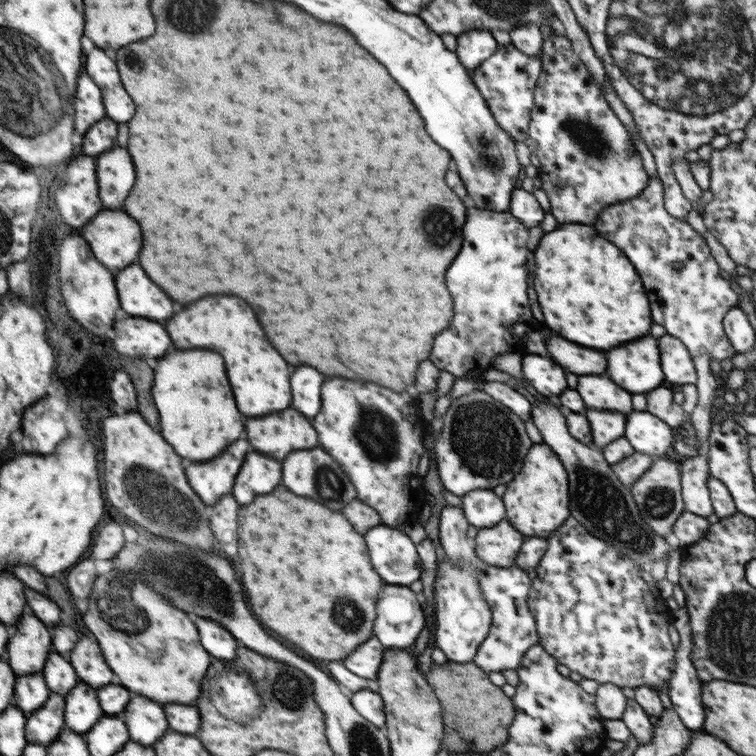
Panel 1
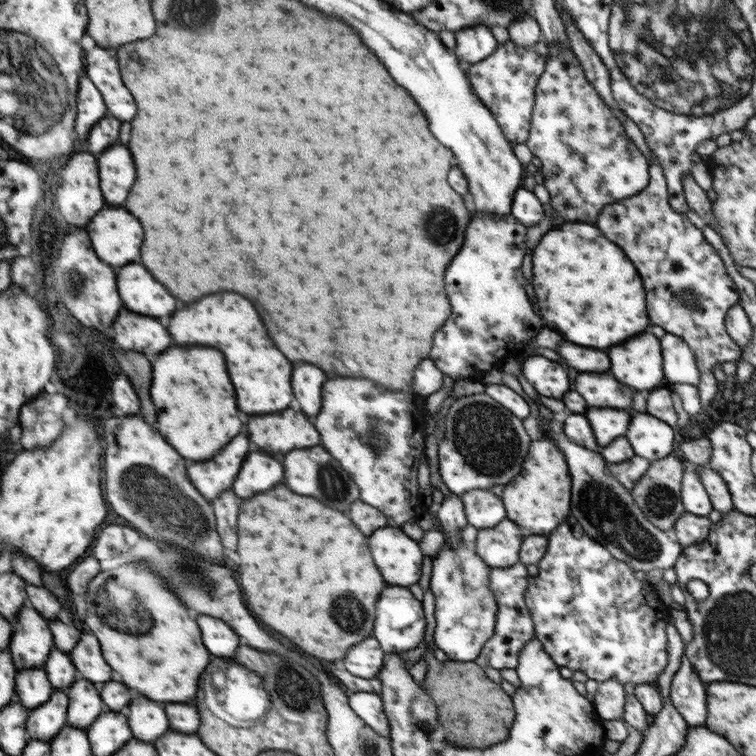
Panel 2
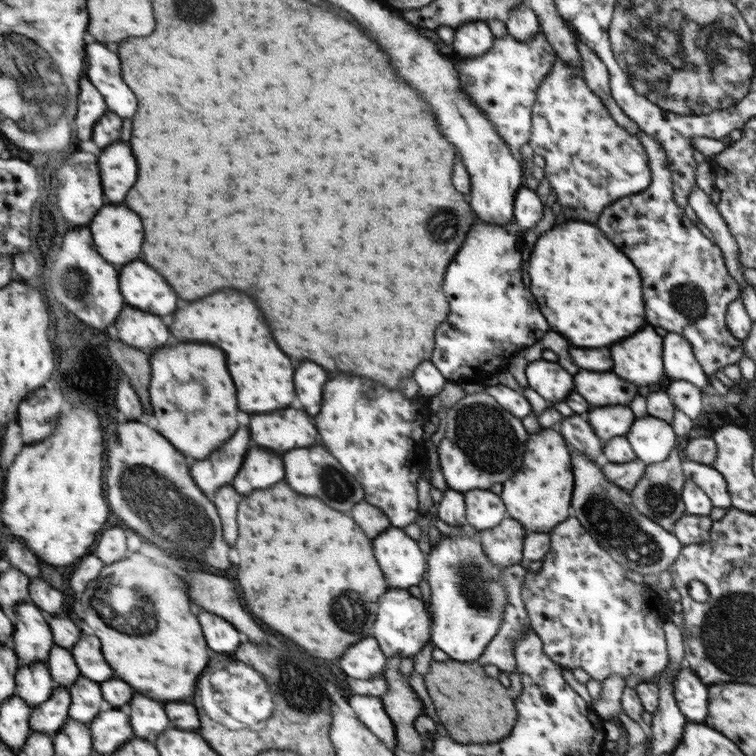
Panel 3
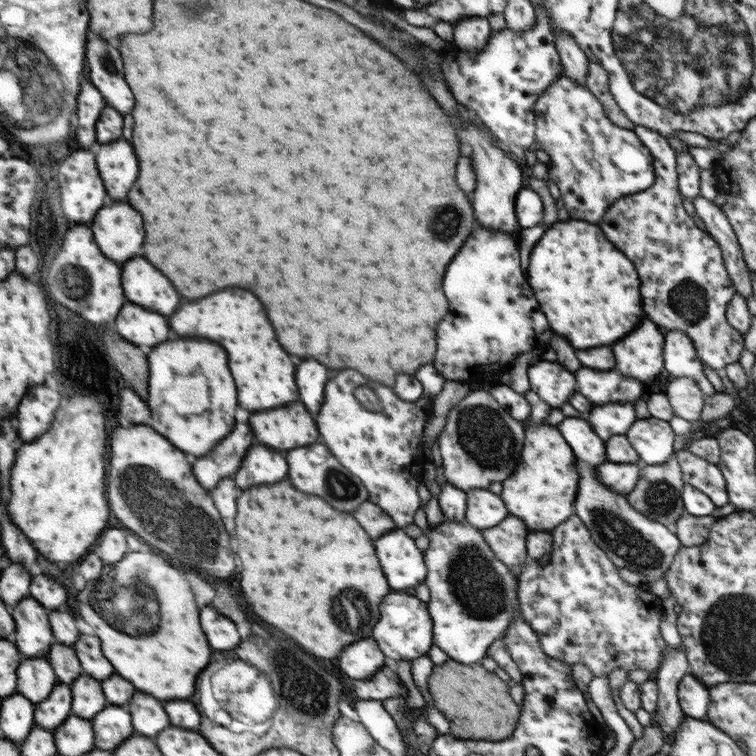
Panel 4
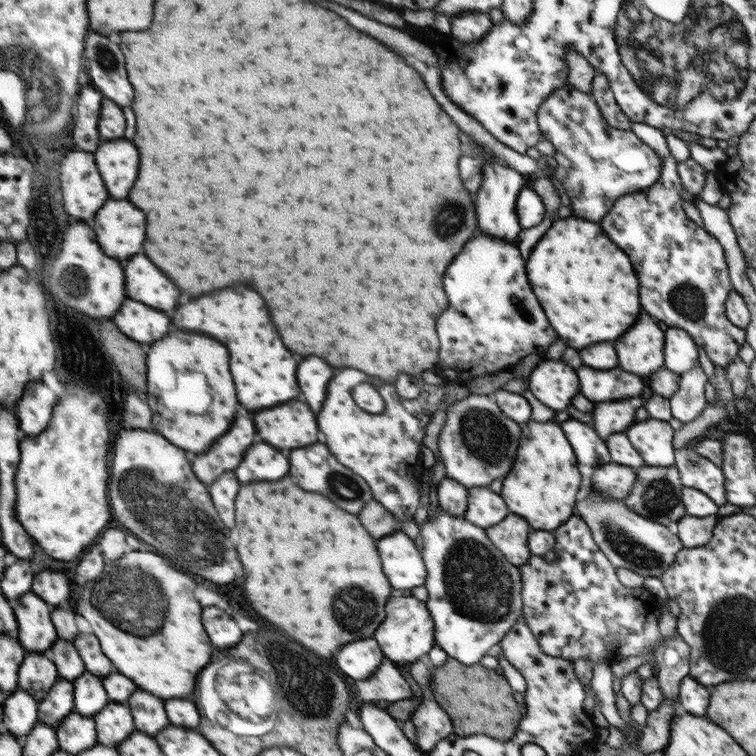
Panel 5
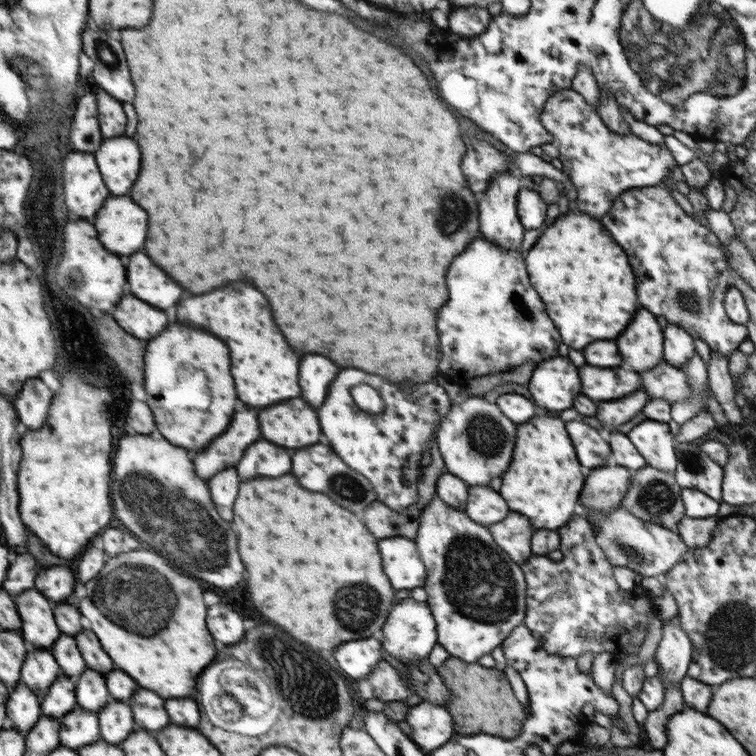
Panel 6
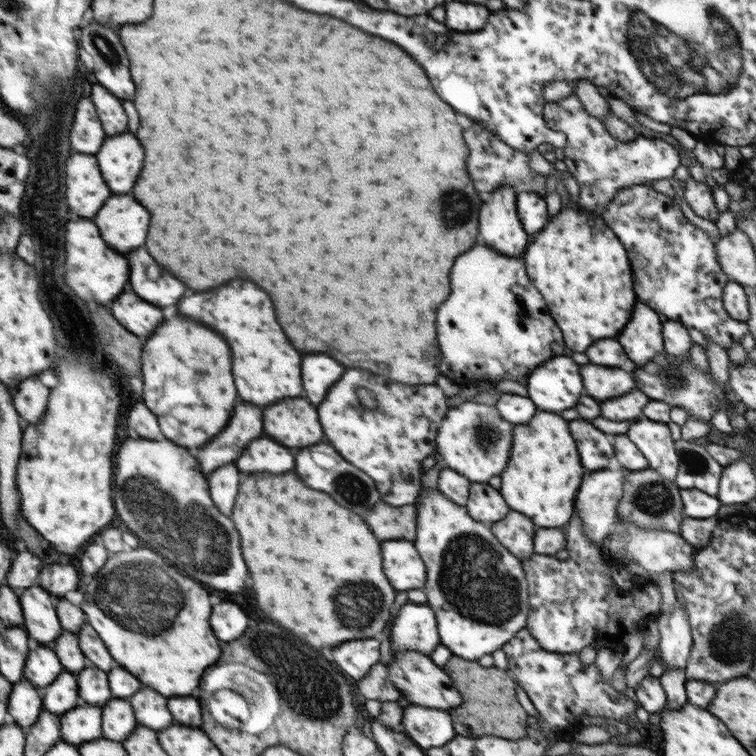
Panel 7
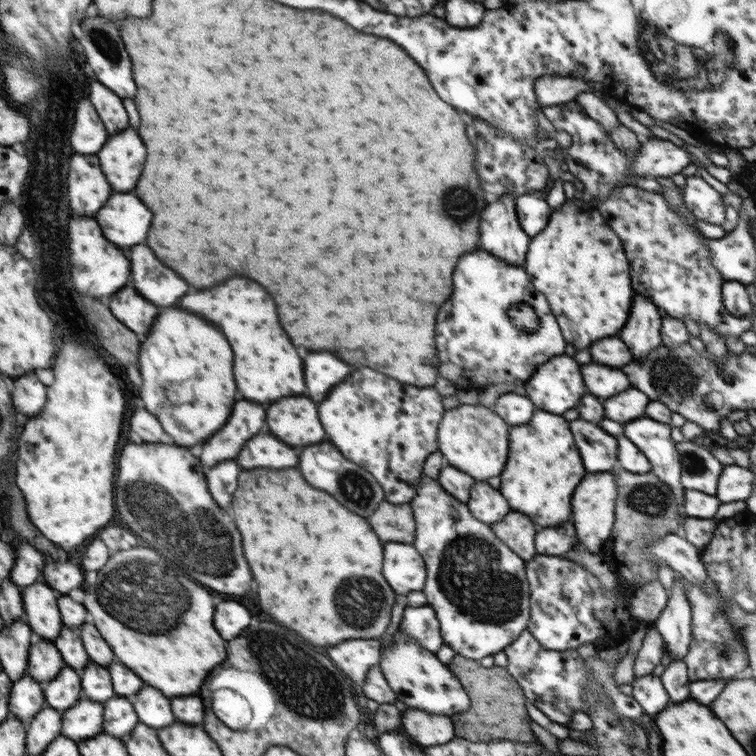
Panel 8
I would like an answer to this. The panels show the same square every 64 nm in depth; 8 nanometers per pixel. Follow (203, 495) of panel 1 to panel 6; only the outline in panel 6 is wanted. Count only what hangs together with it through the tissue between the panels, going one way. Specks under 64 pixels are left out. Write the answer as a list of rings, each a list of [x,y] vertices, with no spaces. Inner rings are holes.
[[[252,408],[236,412],[236,424],[232,424],[232,428],[228,428],[228,432],[224,432],[224,436],[216,440],[216,444],[210,444],[196,456],[196,472],[202,480],[210,480],[224,468],[236,466],[244,450],[258,438],[258,412]]]

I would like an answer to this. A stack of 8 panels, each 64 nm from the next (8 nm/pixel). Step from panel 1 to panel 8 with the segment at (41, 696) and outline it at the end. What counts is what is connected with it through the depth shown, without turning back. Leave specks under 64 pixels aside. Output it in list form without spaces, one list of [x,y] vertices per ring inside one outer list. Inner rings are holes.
[[[34,634],[31,667],[27,675],[32,676],[37,682],[48,685],[56,680],[66,668],[66,660],[56,643],[44,640],[39,634]]]

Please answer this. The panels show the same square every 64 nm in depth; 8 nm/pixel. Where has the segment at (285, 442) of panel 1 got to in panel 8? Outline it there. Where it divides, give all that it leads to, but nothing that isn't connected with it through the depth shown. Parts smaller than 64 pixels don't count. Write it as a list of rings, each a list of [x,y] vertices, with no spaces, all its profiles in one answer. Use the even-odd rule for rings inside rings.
[[[292,396],[268,408],[268,430],[288,446],[308,446],[324,440],[318,408],[310,398]]]

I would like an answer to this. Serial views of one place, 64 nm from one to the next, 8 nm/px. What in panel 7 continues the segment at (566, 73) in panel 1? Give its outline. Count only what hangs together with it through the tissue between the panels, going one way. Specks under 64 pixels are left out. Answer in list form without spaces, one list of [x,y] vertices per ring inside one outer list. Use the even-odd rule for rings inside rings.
[[[574,93],[556,102],[544,103],[543,119],[549,129],[562,132],[568,140],[561,149],[568,172],[580,185],[580,197],[576,201],[579,208],[598,216],[607,210],[620,190],[650,185],[664,178],[673,181],[676,168],[682,165],[678,150],[663,139],[644,136],[626,142],[616,139],[599,117],[584,108],[583,101]]]

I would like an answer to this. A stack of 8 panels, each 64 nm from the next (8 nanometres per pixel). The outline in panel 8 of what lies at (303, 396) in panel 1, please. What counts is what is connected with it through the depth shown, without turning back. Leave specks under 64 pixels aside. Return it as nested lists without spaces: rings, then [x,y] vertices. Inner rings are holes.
[[[314,352],[304,360],[308,360],[308,396],[316,402],[322,402],[324,394],[350,374],[350,366],[330,352]]]

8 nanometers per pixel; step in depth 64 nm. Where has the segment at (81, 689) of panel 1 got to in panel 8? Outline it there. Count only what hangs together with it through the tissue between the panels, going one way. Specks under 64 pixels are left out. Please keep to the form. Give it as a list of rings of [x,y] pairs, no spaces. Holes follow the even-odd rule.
[[[91,661],[91,664],[81,673],[84,695],[88,699],[106,704],[118,696],[108,667]]]

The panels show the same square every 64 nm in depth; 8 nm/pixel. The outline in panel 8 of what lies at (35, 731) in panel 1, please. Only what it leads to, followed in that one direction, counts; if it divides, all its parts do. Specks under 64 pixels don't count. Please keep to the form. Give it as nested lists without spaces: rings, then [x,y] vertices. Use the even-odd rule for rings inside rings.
[[[67,666],[52,683],[44,686],[48,706],[67,711],[77,706],[85,697],[82,673]]]

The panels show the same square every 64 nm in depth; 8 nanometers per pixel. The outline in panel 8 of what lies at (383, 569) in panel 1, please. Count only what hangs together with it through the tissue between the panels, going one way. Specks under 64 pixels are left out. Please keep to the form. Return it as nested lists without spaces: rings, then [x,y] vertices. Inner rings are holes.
[[[388,542],[388,564],[384,564],[384,576],[396,593],[408,594],[410,590],[423,590],[427,582],[423,555],[416,552],[414,544]]]

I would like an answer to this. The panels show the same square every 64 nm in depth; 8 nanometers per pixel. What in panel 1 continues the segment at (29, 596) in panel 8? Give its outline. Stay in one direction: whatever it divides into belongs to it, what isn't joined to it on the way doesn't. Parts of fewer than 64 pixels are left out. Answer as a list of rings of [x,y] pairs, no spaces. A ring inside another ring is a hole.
[[[22,616],[20,624],[9,627],[10,662],[20,676],[36,675],[47,668],[55,652],[55,636],[40,616]]]

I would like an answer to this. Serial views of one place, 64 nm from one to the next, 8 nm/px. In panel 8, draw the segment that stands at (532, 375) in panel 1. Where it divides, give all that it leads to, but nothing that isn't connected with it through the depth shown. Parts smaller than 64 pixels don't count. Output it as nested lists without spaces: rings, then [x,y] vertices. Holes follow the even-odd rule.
[[[554,356],[536,368],[532,384],[524,384],[521,390],[540,410],[556,414],[574,408],[586,394],[580,364],[570,356]]]

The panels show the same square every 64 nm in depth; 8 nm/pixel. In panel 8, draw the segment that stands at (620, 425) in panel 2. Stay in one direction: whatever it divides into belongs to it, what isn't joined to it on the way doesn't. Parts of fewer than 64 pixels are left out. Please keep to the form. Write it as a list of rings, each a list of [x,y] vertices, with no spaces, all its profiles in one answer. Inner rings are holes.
[[[632,388],[632,392],[622,392],[620,396],[608,398],[604,402],[604,412],[606,412],[606,418],[614,422],[630,422],[646,414],[646,404],[648,404],[648,396]]]

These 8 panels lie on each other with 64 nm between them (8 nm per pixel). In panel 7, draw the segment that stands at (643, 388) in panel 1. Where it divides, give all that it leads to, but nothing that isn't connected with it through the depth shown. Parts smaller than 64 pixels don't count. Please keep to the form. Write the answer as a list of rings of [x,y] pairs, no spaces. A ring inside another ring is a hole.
[[[640,304],[640,308],[636,308],[636,316],[632,316],[632,324],[624,328],[624,336],[618,336],[618,342],[636,366],[652,362],[652,358],[664,348],[662,324],[655,309]]]

